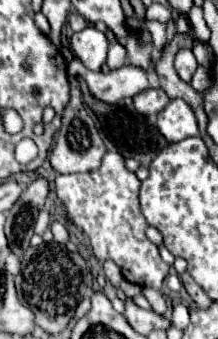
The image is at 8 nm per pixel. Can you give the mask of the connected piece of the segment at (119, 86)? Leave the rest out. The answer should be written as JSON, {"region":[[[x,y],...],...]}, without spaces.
{"region":[[[78,58],[72,60],[72,64],[68,66],[68,72],[72,76],[82,76],[84,82],[90,88],[90,94],[102,102],[108,104],[116,104],[118,100],[126,98],[126,96],[134,96],[140,90],[146,90],[148,84],[148,76],[144,70],[136,68],[136,66],[122,66],[118,70],[112,70],[108,74],[104,72],[94,72],[88,70]]]}

